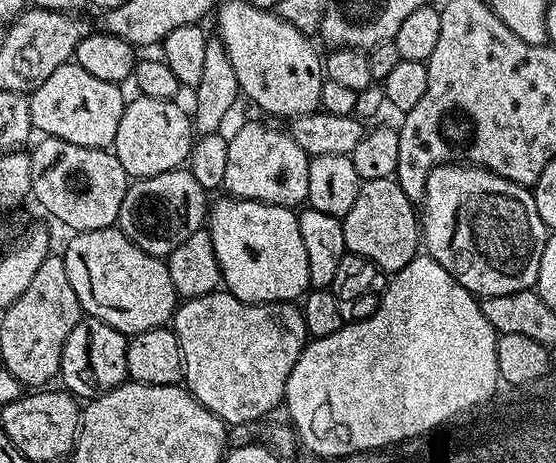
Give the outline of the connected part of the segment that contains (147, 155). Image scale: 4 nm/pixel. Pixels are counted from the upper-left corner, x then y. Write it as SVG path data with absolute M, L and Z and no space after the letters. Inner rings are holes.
M137 94L136 99L129 98L124 105L122 121L118 121L118 133L114 144L114 152L122 163L123 168L133 180L154 177L158 173L166 173L183 168L188 161L188 154L192 151L194 142L194 123L179 107L179 102L171 99L155 99Z

